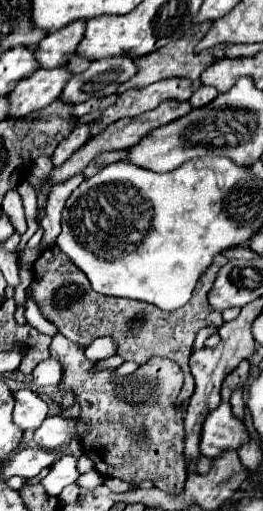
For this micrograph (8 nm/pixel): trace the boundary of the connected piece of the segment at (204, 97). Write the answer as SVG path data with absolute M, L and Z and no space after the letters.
M199 88L197 92L193 92L193 96L189 98L191 106L193 108L199 108L199 106L207 106L213 98L217 98L217 90L211 90L211 88Z

